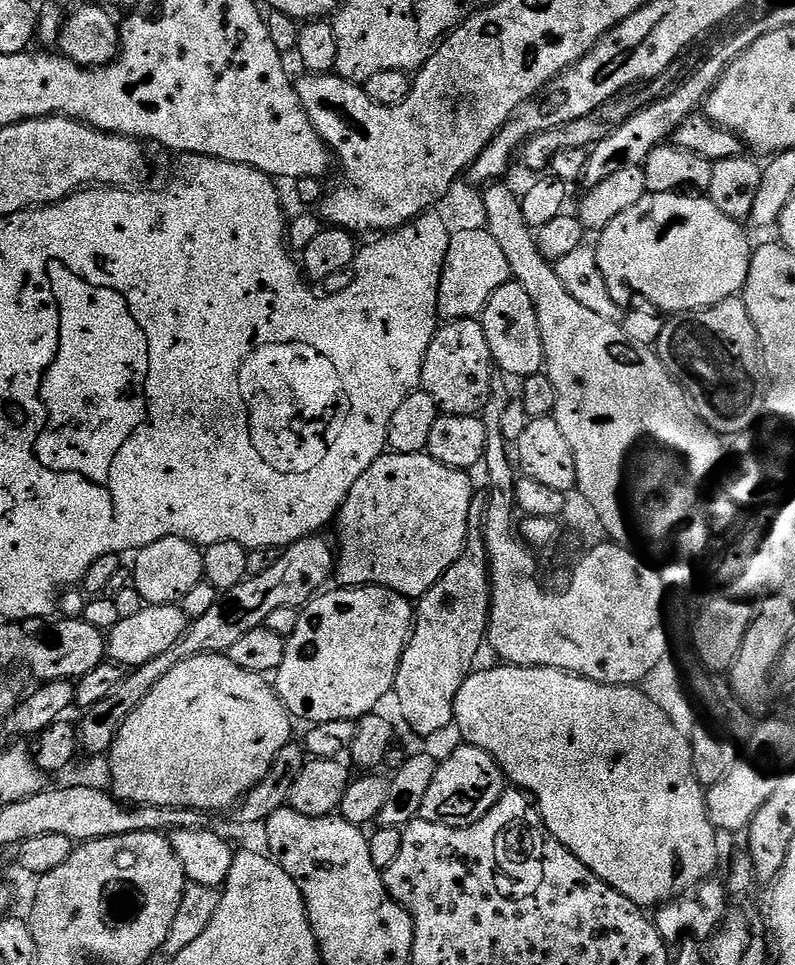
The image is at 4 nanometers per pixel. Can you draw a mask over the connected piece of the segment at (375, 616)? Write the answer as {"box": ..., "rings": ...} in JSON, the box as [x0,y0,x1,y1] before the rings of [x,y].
{"box":[274,586,414,725],"rings":[[[340,586],[337,589],[337,592],[321,591],[299,609],[297,626],[286,638],[282,666],[274,673],[276,695],[287,708],[289,716],[297,721],[308,720],[309,725],[357,721],[362,716],[375,713],[380,699],[393,691],[400,659],[412,634],[414,608],[409,597],[375,586]]]}

